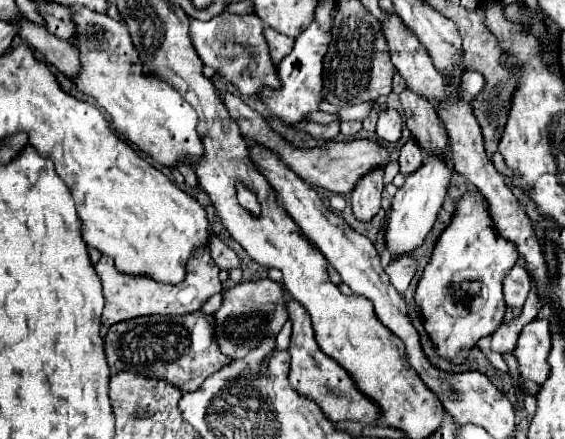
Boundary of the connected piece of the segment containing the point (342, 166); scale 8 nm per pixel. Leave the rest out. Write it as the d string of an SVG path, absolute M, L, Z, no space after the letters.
M223 95L221 97L225 107L229 109L229 115L237 121L241 133L245 137L257 137L257 141L265 147L269 147L275 155L281 157L281 161L293 169L307 185L313 185L313 187L323 187L323 189L329 189L333 193L341 193L341 195L347 195L355 183L359 181L359 177L363 177L365 173L369 173L371 169L375 167L385 167L387 161L389 161L389 153L383 151L379 147L379 143L375 141L361 141L361 139L353 139L353 141L327 141L323 145L315 145L315 147L295 147L293 143L289 143L287 139L283 139L281 135L277 135L271 127L263 125L265 119L249 109L237 95Z

